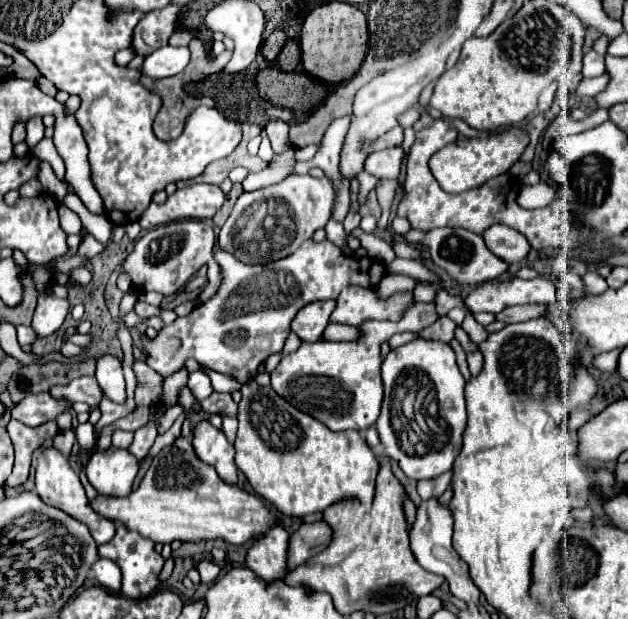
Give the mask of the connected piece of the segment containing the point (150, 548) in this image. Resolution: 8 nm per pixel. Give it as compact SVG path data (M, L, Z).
M118 527L114 539L100 545L98 551L106 559L114 559L114 563L118 563L118 567L122 569L122 595L130 599L142 599L158 587L158 573L164 567L164 559L154 551L154 543L150 543L150 539L142 539L142 535L138 535L136 531Z

